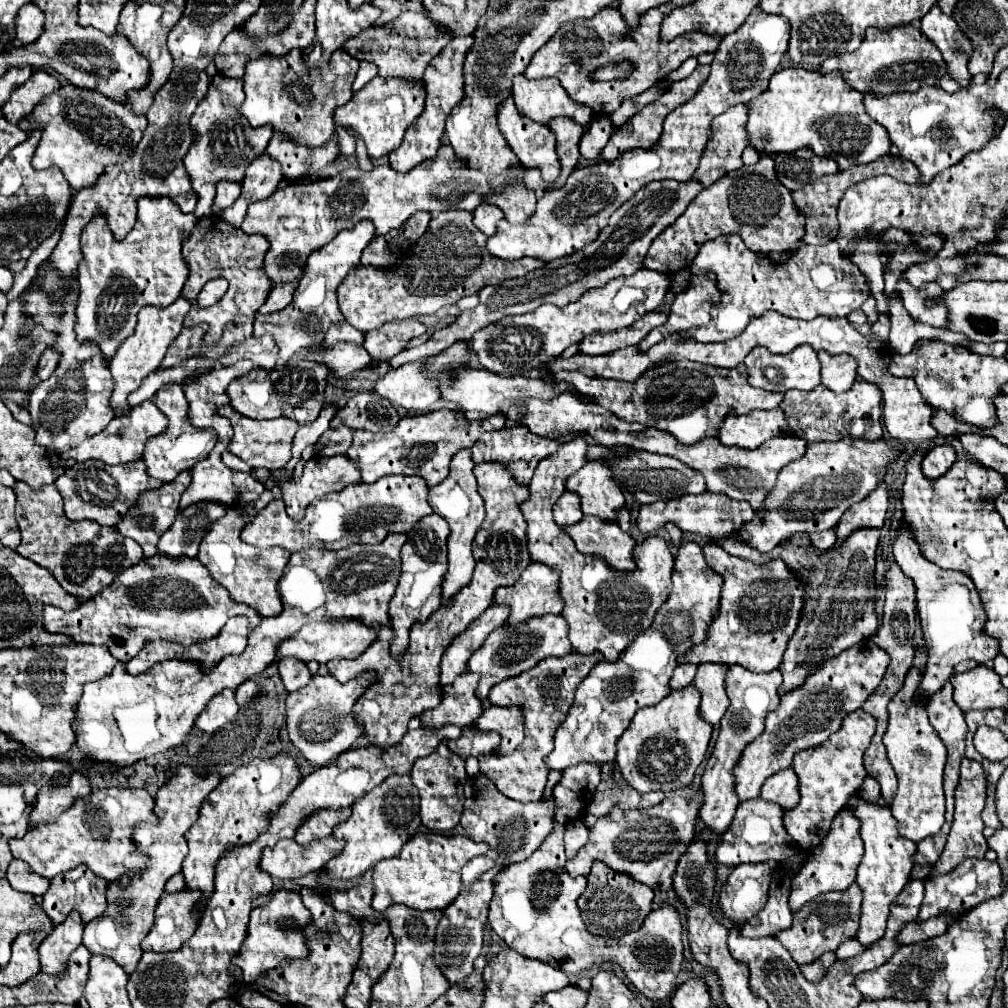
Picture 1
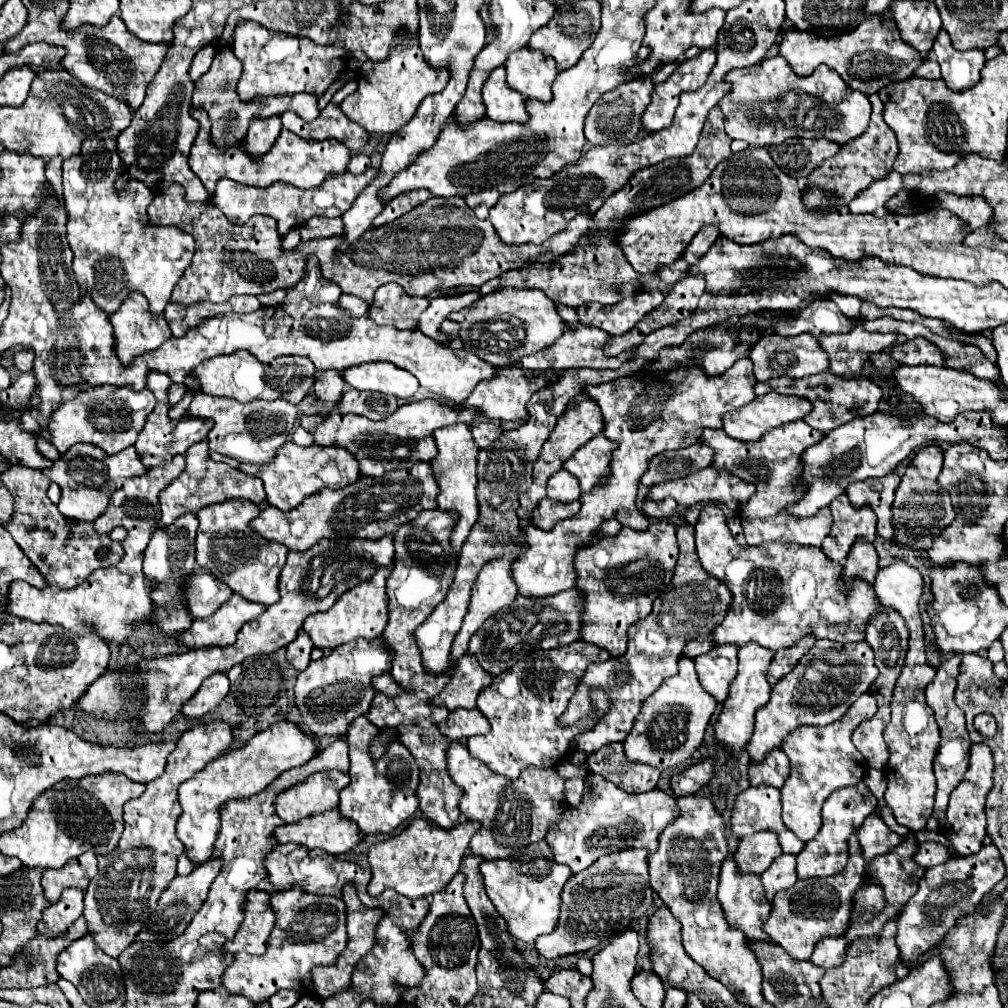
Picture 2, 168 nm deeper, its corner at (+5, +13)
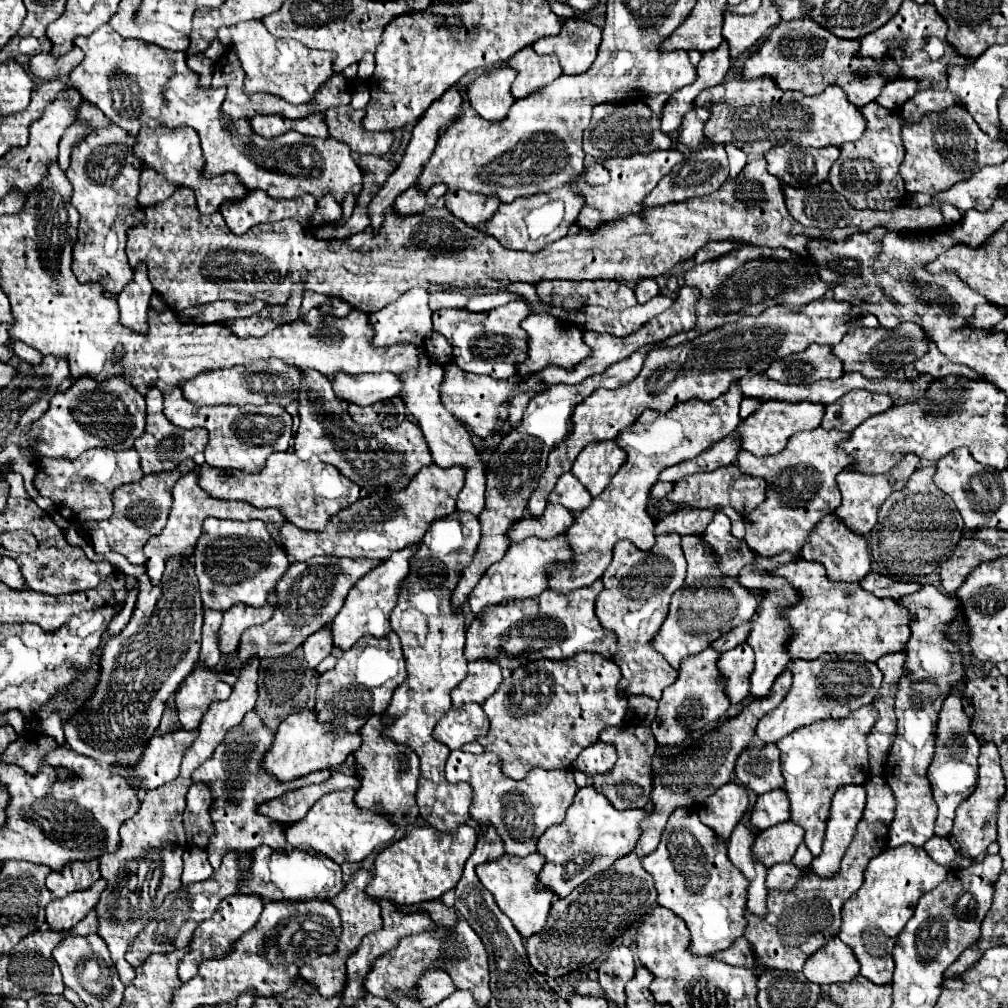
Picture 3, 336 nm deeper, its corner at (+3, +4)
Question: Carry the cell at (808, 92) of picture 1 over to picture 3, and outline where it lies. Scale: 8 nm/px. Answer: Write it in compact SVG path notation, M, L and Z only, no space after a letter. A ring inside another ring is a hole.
M728 78L712 90L696 98L696 106L708 108L710 118L704 124L704 136L714 144L734 144L750 156L762 156L776 144L800 144L812 148L840 146L842 142L858 140L864 134L866 122L860 108L846 100L838 86L828 86L818 96L800 96L782 92L770 78ZM782 100L782 102L780 102ZM796 102L800 102L796 106ZM782 104L794 104L782 108Z

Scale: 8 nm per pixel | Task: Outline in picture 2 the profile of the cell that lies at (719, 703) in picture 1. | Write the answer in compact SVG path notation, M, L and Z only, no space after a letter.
M718 645L712 651L694 659L700 685L718 701L724 703L728 697L728 685L736 677L736 645Z

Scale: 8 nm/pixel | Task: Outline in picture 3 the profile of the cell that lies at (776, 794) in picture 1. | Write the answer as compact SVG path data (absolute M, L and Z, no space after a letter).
M776 744L750 746L742 750L736 760L734 774L742 786L754 790L756 794L782 788L784 778L780 772L780 750Z

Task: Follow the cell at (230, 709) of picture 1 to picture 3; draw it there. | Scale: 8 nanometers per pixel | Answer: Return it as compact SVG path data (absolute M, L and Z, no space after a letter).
M196 666L174 694L176 714L182 728L196 730L210 702L226 700L230 696L230 690L232 686L222 682L216 672L206 666Z

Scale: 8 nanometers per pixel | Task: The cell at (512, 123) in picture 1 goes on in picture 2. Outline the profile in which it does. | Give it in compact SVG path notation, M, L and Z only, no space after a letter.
M498 67L490 73L490 77L484 83L482 97L486 105L486 115L492 121L524 123L530 119L530 115L526 113L524 97L514 89L510 89L506 83L504 67Z

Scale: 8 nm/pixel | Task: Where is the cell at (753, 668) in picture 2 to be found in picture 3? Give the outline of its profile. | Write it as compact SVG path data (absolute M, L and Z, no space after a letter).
M756 554L756 562L752 562L752 566L748 566L748 570L740 570L738 574L738 582L744 588L750 590L762 590L766 594L766 598L760 600L758 612L754 616L754 628L748 636L748 644L752 646L754 654L756 654L756 668L752 672L752 696L754 698L764 698L768 696L774 680L788 668L790 660L788 652L784 650L788 638L792 636L792 630L788 630L788 620L784 618L784 610L796 602L796 590L792 590L792 586L788 586L788 582L784 582L784 578L780 576L772 576L772 568L780 566L780 564L788 564L788 562L796 562L798 558L794 554L776 554L776 558L760 558L760 554Z

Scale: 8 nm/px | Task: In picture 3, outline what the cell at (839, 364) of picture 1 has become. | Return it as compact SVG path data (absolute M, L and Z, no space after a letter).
M904 322L894 330L886 330L882 326L850 330L842 338L842 342L836 344L832 350L844 362L844 372L860 372L866 378L884 378L884 366L888 374L908 364L914 364L918 358L922 358L928 352L928 342L930 342L930 336L918 324Z

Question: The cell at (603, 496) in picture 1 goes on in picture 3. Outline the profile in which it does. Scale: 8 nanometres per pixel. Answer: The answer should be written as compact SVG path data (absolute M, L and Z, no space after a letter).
M592 442L578 454L572 472L592 496L598 496L624 462L626 454L620 446L616 446L616 442Z

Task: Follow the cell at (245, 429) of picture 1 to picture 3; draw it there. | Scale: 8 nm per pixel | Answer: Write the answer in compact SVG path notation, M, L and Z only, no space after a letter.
M162 380L154 386L164 394L164 414L170 422L182 428L206 428L210 432L206 464L214 468L234 468L244 472L258 472L272 452L290 448L292 416L280 412L278 406L194 406L182 396L178 386L168 386Z

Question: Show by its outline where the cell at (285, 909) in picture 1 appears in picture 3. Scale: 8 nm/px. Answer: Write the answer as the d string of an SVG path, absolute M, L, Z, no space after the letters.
M236 894L236 896L228 896L222 906L216 910L216 914L204 922L198 924L198 930L194 930L194 936L190 940L190 952L184 956L184 960L180 962L178 966L178 976L182 982L188 982L202 960L208 960L208 958L216 958L216 956L224 956L228 950L232 950L232 944L234 940L238 940L244 932L248 932L250 928L256 926L258 922L258 916L262 912L262 900L260 896L256 894Z

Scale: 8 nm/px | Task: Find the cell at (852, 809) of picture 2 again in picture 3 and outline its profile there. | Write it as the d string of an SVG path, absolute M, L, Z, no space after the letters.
M842 786L834 794L822 854L814 858L810 866L818 876L828 878L836 874L836 870L840 868L840 860L846 852L846 846L854 838L856 824L862 818L864 806L866 806L864 786Z

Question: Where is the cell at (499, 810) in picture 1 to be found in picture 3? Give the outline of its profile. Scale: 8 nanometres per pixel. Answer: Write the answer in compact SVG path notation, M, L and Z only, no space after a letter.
M452 750L446 760L448 782L468 782L474 788L474 804L470 808L472 818L484 826L490 822L506 846L506 854L528 856L536 852L538 838L546 828L560 824L568 806L574 802L576 782L572 770L544 770L532 768L524 780L512 780L502 774L500 758L492 752L468 754Z

